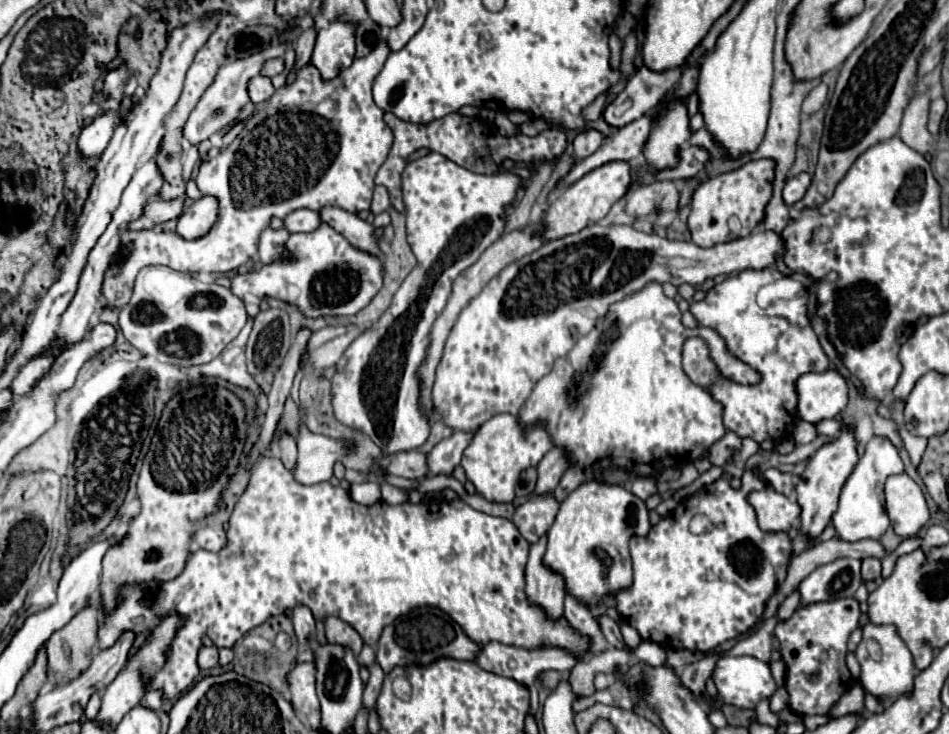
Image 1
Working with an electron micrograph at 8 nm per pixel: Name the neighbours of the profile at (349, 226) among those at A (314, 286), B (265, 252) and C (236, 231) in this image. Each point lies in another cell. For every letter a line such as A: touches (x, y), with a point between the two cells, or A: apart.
A: touches (349, 240)
B: apart
C: touches (338, 208)

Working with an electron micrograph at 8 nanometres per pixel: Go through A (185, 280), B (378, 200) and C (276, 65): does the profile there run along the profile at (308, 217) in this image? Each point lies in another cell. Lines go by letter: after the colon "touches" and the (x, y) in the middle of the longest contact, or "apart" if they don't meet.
A: apart
B: apart
C: apart

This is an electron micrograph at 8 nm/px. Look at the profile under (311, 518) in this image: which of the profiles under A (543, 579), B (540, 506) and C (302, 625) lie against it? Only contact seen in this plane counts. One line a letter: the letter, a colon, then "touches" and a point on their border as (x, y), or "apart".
A: touches (526, 593)
B: touches (519, 532)
C: touches (308, 608)

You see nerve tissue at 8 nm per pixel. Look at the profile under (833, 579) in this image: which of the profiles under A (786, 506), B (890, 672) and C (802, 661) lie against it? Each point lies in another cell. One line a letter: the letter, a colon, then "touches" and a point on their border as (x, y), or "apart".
A: apart
B: apart
C: touches (827, 600)

